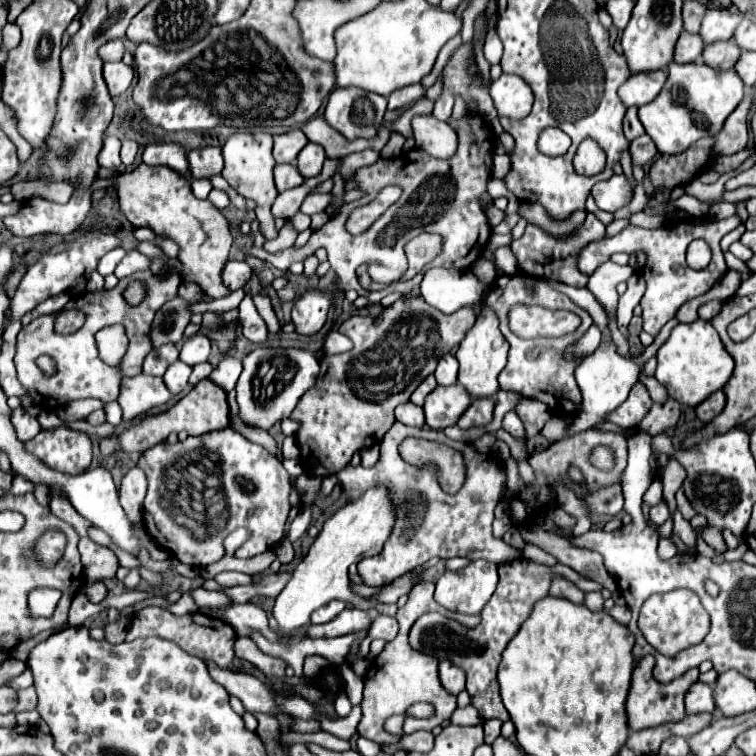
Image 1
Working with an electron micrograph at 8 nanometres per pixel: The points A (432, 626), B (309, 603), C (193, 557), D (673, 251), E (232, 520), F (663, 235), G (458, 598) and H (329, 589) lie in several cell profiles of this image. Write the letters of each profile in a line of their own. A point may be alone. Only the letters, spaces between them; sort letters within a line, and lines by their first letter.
A
B H
C E
D F
G

